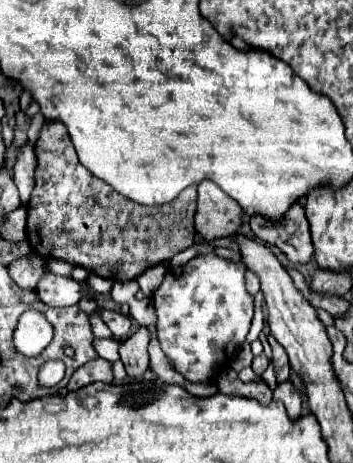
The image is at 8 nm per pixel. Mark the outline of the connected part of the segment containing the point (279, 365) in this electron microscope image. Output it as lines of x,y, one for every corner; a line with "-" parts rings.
267,338
273,350
273,368
277,374
277,382
287,382
289,380
289,360
287,360
287,352
283,350
283,346
275,340
275,338

